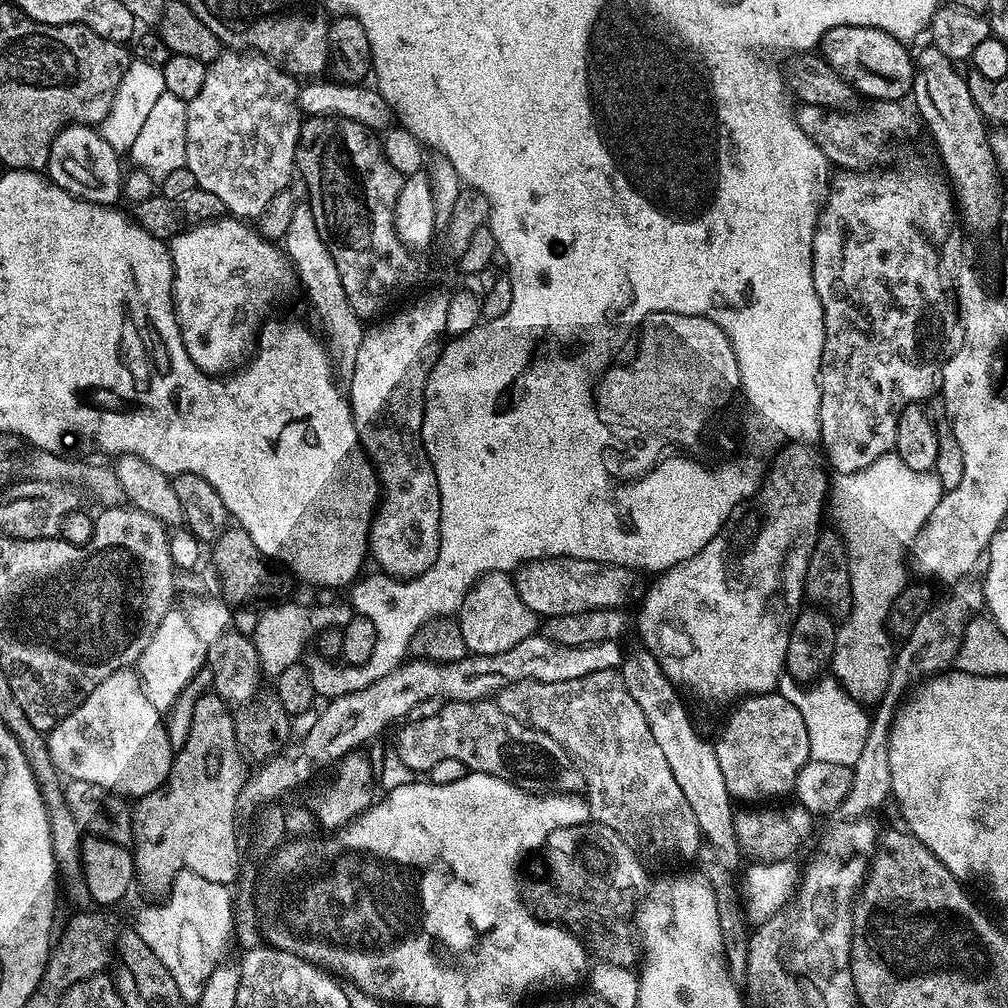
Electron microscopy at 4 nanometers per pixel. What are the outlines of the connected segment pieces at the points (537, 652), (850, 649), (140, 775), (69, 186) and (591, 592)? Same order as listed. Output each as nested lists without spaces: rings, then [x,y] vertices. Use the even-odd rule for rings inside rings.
[[[533,634],[518,642],[518,646],[510,646],[510,650],[502,654],[469,654],[461,660],[448,663],[412,658],[390,670],[386,678],[362,690],[331,697],[312,726],[312,736],[316,738],[316,748],[320,755],[326,755],[332,744],[336,758],[343,758],[353,750],[363,749],[363,744],[374,739],[387,724],[394,723],[404,715],[407,717],[414,706],[418,706],[418,702],[487,700],[495,697],[503,688],[527,680],[537,685],[570,682],[574,678],[586,678],[586,674],[598,674],[598,670],[619,669],[622,663],[620,646],[615,640],[590,646],[562,646],[547,640],[543,634]]]
[[[895,454],[878,458],[870,466],[857,472],[839,473],[830,484],[830,516],[836,523],[835,531],[846,545],[848,553],[848,573],[852,576],[852,610],[847,617],[848,625],[842,632],[849,636],[856,644],[837,643],[836,654],[832,659],[831,675],[836,675],[835,683],[840,686],[857,703],[863,706],[876,704],[880,699],[888,696],[888,687],[892,677],[894,663],[894,648],[888,644],[876,644],[886,636],[886,625],[890,620],[892,603],[898,598],[902,590],[900,584],[900,548],[907,549],[912,538],[917,536],[922,525],[928,521],[930,514],[934,514],[934,506],[938,506],[940,497],[946,489],[940,483],[935,471],[919,472]]]
[[[132,666],[110,674],[106,682],[98,685],[69,716],[46,733],[46,739],[50,758],[54,758],[54,766],[61,777],[97,784],[125,798],[139,798],[160,788],[172,769],[174,745],[168,739],[165,717],[146,696],[139,671]]]
[[[69,124],[59,132],[50,146],[46,175],[77,200],[112,206],[120,196],[120,160],[121,157],[110,146],[110,142],[102,139],[95,127]]]
[[[549,558],[529,560],[515,569],[516,589],[537,617],[547,618],[562,614],[582,614],[586,610],[599,608],[623,609],[636,592],[637,573],[631,568],[620,568],[617,564],[599,564],[589,560],[571,558]]]

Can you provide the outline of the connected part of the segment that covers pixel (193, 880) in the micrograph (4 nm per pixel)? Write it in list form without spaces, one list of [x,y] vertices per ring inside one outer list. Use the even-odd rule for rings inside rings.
[[[185,870],[174,878],[171,892],[160,903],[164,902],[157,908],[142,909],[136,916],[134,927],[138,934],[142,934],[142,942],[162,958],[162,966],[166,966],[174,982],[178,982],[182,998],[194,1006],[202,998],[208,979],[225,959],[228,943],[233,943],[234,896],[229,885],[219,879]]]

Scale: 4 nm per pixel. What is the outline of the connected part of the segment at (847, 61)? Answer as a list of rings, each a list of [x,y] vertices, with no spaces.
[[[843,24],[825,33],[818,48],[830,67],[859,95],[873,96],[876,102],[900,102],[911,93],[914,56],[904,49],[905,41],[877,28]]]

